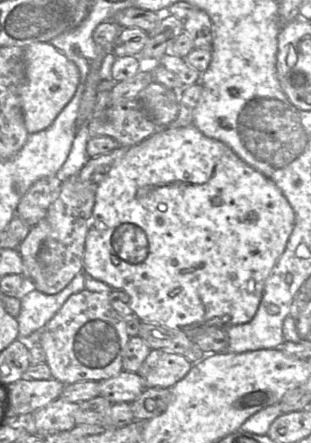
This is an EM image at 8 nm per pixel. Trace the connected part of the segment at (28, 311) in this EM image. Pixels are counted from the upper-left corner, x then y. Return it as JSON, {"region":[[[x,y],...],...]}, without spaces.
{"region":[[[79,272],[62,291],[54,295],[30,287],[23,290],[20,298],[21,311],[16,317],[19,328],[18,339],[27,341],[31,333],[42,330],[72,294],[84,289],[86,289],[85,276],[83,272]]]}

